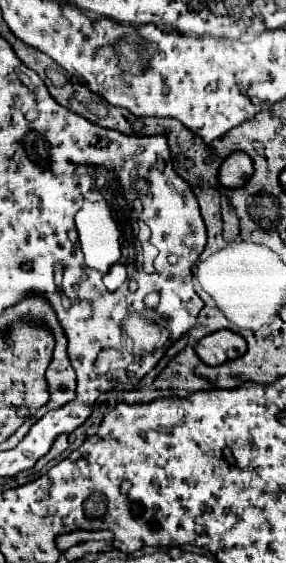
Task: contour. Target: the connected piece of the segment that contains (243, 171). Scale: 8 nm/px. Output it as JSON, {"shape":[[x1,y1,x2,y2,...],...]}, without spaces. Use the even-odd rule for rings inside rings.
{"shape":[[236,151,230,157,226,157,224,163,220,165,218,181,224,189,238,189,238,187,248,183,252,173,254,173,252,159,246,153]]}

